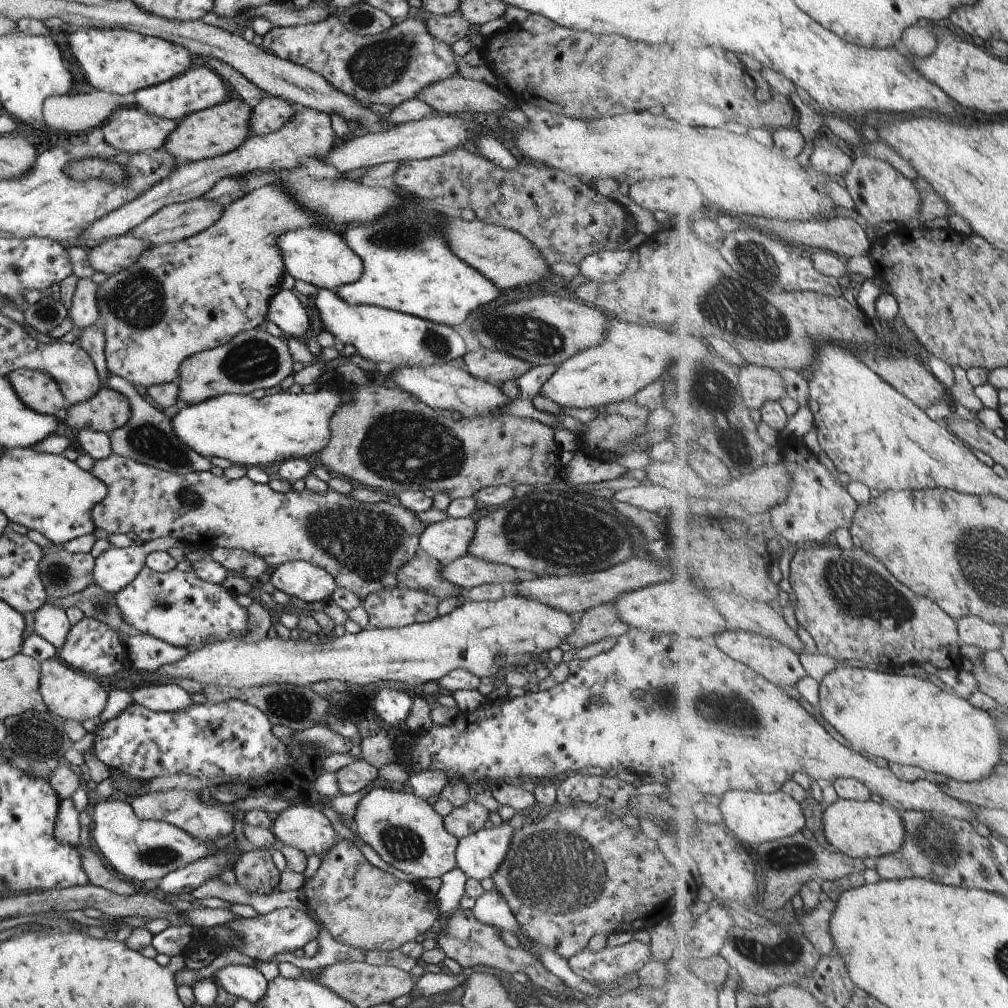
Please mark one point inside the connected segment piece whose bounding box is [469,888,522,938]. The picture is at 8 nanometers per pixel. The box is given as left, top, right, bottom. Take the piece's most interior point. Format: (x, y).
(490, 909)

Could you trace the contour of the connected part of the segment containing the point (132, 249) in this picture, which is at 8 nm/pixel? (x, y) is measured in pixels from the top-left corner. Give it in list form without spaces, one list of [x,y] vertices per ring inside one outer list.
[[[126,233],[101,240],[99,245],[86,253],[89,264],[97,272],[112,275],[132,265],[151,246],[153,245],[147,246],[140,238]]]

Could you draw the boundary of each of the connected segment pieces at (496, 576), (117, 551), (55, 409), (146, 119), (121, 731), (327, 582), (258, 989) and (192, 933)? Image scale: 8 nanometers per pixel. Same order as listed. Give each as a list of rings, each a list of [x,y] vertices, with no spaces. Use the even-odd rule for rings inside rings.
[[[469,554],[442,565],[440,573],[449,582],[463,587],[465,590],[479,585],[507,586],[507,584],[520,582],[515,575],[514,568],[492,563]]]
[[[165,536],[151,538],[140,545],[123,541],[108,548],[96,558],[92,568],[92,583],[105,592],[115,594],[129,584],[144,566],[144,556],[153,551],[166,551],[170,547],[181,548],[183,543]]]
[[[15,369],[6,377],[21,402],[25,403],[25,406],[38,413],[53,415],[59,422],[63,422],[66,416],[64,396],[57,383],[45,371]]]
[[[135,106],[114,110],[99,127],[103,141],[126,153],[155,150],[164,146],[166,137],[178,121],[154,117]]]
[[[241,699],[191,703],[173,712],[150,711],[135,702],[92,730],[95,756],[119,775],[144,781],[151,777],[192,774],[223,778],[226,783],[259,780],[267,774],[284,775],[293,764],[287,745],[275,737],[269,720]]]
[[[305,561],[281,563],[271,572],[269,582],[275,590],[280,590],[284,597],[295,596],[306,603],[329,599],[336,587],[333,577],[328,572]]]
[[[225,964],[214,972],[212,978],[224,997],[233,994],[248,1000],[252,1005],[261,997],[264,998],[266,980],[255,967]]]
[[[188,924],[183,926],[168,926],[163,931],[153,935],[150,945],[156,953],[165,954],[169,958],[180,954],[185,946],[197,937],[198,930]]]

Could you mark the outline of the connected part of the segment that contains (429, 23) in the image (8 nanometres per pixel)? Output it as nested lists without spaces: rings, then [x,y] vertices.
[[[458,10],[440,17],[432,15],[425,22],[426,29],[433,35],[433,38],[448,45],[457,42],[457,40],[465,39],[471,30],[471,23],[467,22]]]

